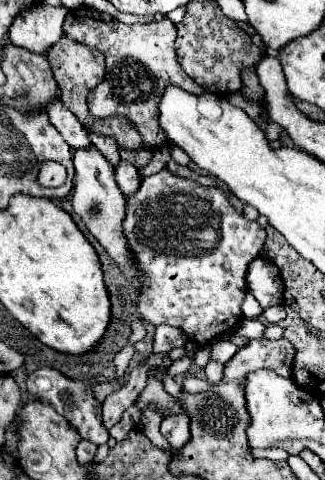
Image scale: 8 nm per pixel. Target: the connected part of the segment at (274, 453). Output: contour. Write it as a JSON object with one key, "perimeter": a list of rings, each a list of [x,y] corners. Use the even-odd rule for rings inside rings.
{"perimeter":[[[249,448],[249,452],[251,452],[255,458],[271,458],[271,460],[287,460],[287,456],[289,456],[285,450],[279,450],[279,448],[269,448],[269,450]]]}

